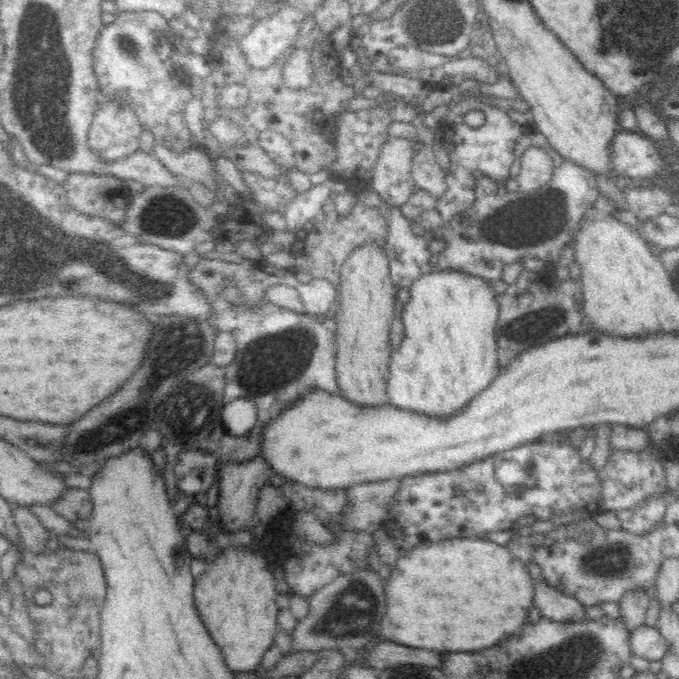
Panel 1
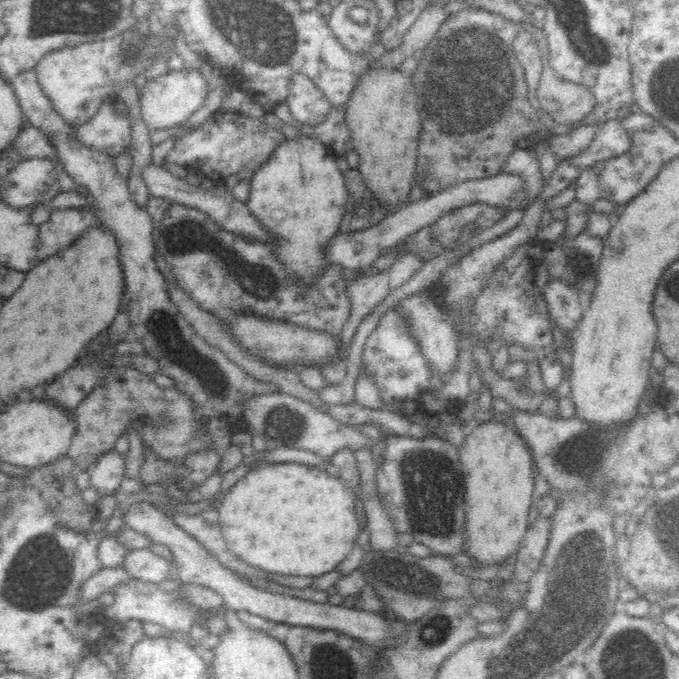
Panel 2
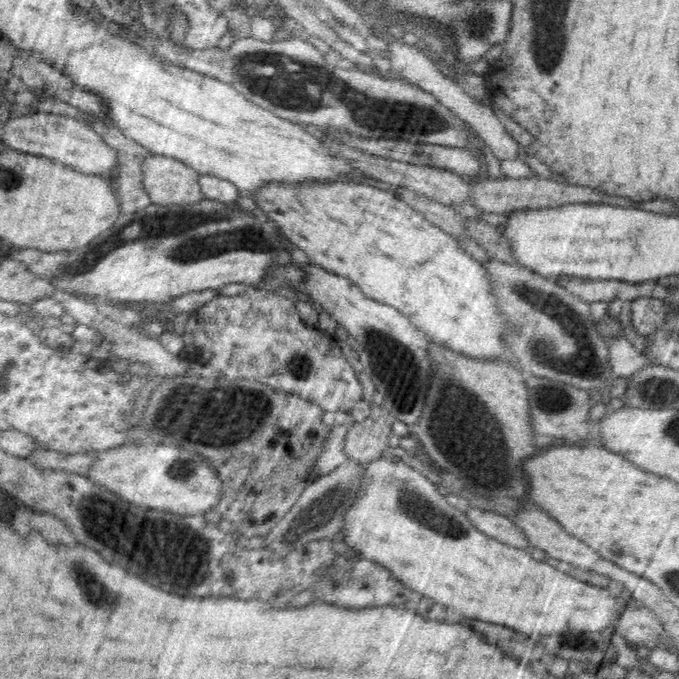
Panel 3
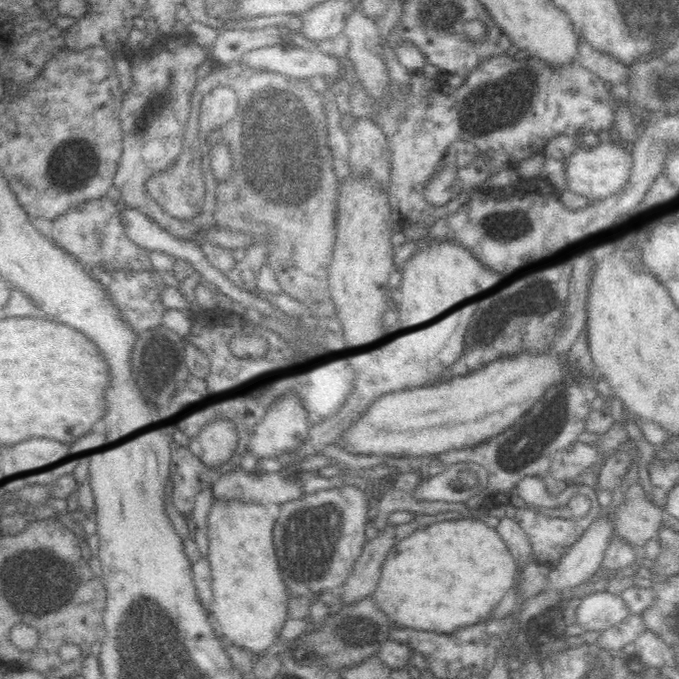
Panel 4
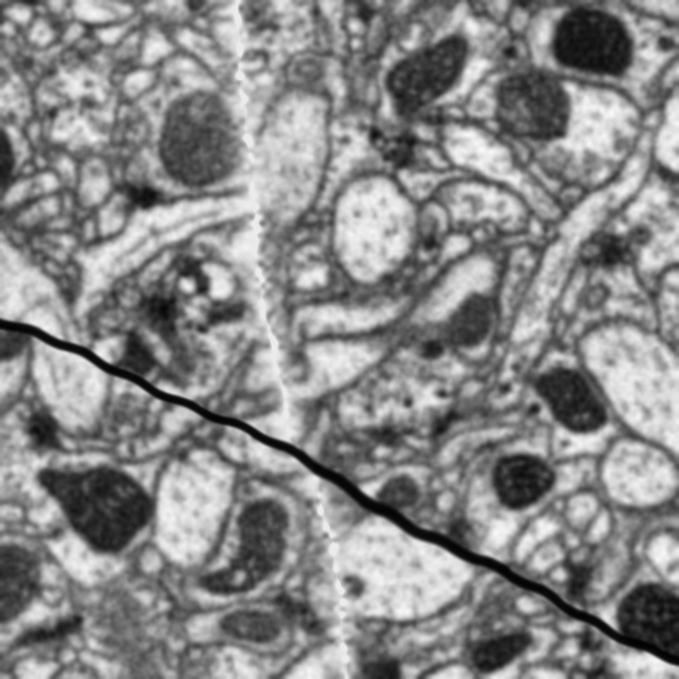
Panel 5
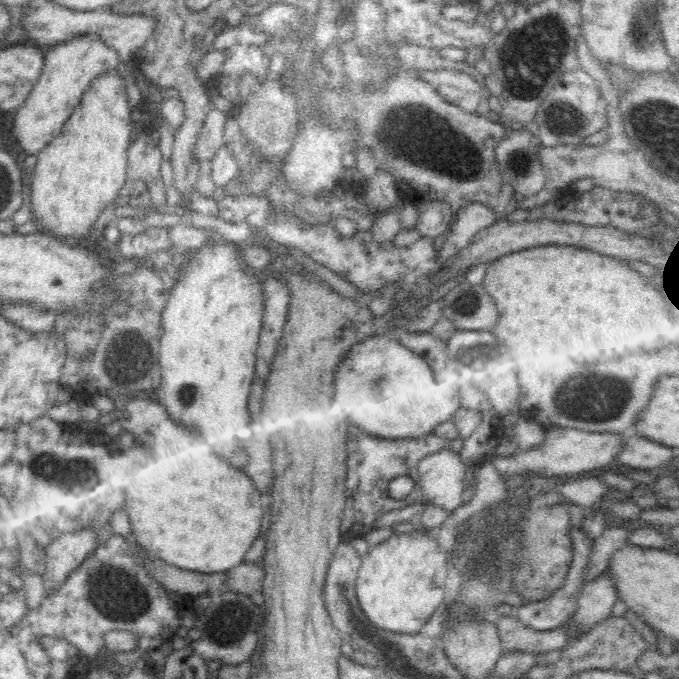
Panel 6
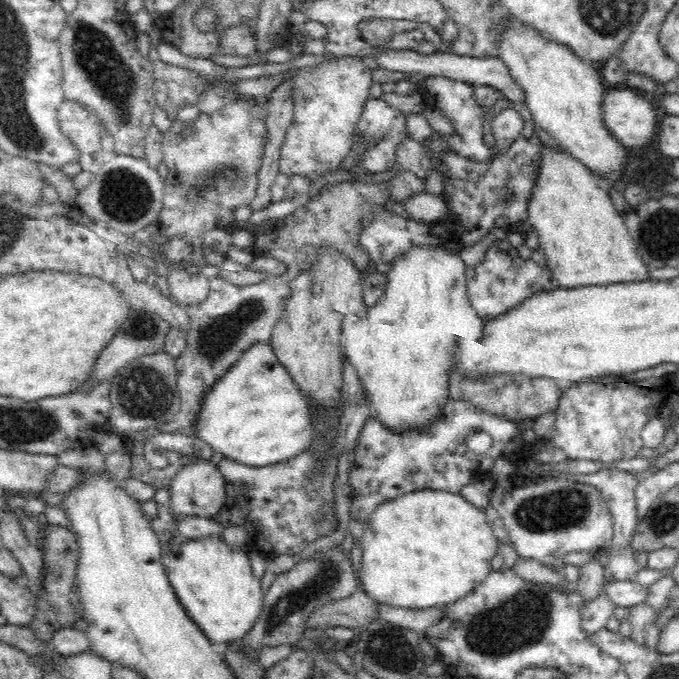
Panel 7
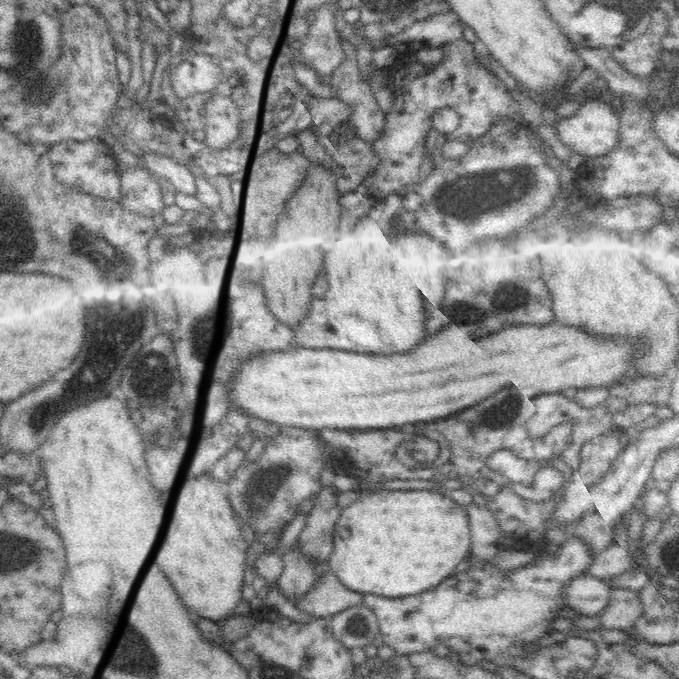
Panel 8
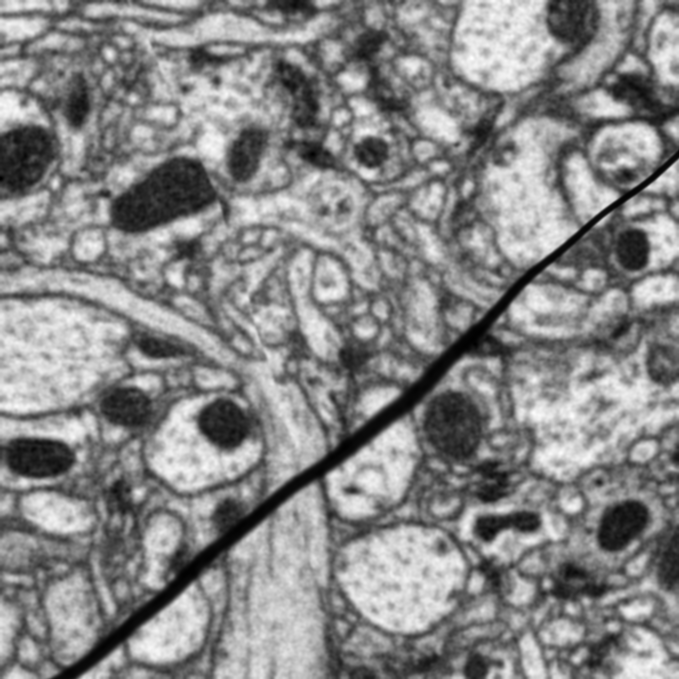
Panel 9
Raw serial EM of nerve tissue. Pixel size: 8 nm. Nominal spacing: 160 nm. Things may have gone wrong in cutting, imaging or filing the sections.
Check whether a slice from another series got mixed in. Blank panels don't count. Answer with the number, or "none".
3

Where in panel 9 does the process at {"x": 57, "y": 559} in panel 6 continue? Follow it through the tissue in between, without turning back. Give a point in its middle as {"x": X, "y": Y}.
{"x": 531, "y": 655}

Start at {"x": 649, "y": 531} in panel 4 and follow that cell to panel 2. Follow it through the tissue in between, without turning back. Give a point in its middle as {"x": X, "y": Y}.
{"x": 166, "y": 422}

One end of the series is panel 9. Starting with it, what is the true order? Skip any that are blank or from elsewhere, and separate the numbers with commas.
9, 6, 7, 1, 8, 4, 2, 5

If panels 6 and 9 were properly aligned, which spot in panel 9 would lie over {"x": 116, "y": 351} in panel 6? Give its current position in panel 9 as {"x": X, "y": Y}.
{"x": 465, "y": 419}

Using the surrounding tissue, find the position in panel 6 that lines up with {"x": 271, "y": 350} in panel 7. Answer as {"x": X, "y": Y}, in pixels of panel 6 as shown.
{"x": 351, "y": 331}

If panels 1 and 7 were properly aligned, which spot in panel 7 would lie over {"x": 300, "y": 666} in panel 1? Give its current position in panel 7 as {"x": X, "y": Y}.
{"x": 286, "y": 629}

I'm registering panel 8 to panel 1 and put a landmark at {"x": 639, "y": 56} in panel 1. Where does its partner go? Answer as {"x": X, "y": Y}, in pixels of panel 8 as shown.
{"x": 619, "y": 19}

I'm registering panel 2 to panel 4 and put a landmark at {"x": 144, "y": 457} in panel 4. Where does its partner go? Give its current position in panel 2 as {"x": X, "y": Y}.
{"x": 593, "y": 407}

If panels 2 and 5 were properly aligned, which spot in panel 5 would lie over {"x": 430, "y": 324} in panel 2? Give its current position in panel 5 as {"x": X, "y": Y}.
{"x": 248, "y": 379}

